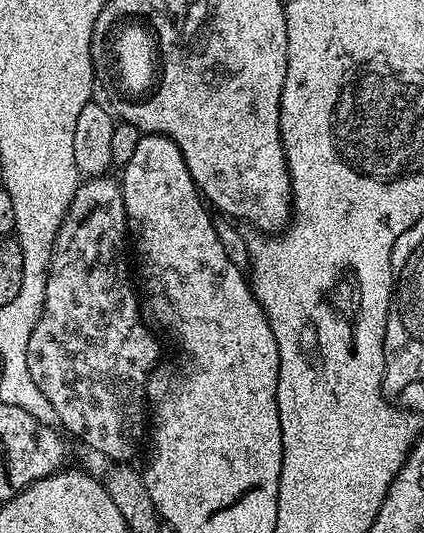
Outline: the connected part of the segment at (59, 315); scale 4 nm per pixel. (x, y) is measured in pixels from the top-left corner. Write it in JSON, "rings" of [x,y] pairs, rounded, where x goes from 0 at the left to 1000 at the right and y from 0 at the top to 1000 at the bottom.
{"rings":[[[243,330],[238,334],[203,334],[200,340],[186,347],[182,360],[175,362],[175,373],[170,375],[170,383],[156,400],[156,413],[149,417],[146,428],[137,435],[137,448],[127,452],[127,469],[118,477],[118,505],[108,508],[108,553],[104,555],[104,578],[99,580],[99,591],[85,608],[85,615],[75,615],[75,638],[66,638],[66,698],[75,698],[75,713],[85,713],[85,728],[94,728],[94,735],[104,735],[104,743],[113,743],[113,752],[123,756],[123,765],[132,765],[137,799],[144,801],[144,805],[153,809],[167,824],[172,824],[170,820],[186,822],[182,827],[191,831],[191,835],[212,837],[226,848],[245,848],[245,856],[259,861],[262,869],[269,871],[297,871],[309,863],[316,863],[307,859],[323,856],[325,842],[335,837],[335,820],[340,820],[342,814],[347,820],[349,764],[344,758],[344,715],[349,715],[354,702],[363,696],[363,689],[370,687],[377,677],[377,666],[373,666],[373,642],[363,636],[366,621],[349,610],[347,598],[340,595],[337,583],[330,580],[330,552],[321,542],[318,523],[316,529],[307,523],[307,492],[297,486],[297,462],[302,469],[302,426],[297,422],[297,392],[292,390],[292,368],[288,366],[285,347],[281,347],[271,336],[267,341],[267,338],[259,336],[259,330]]]}

